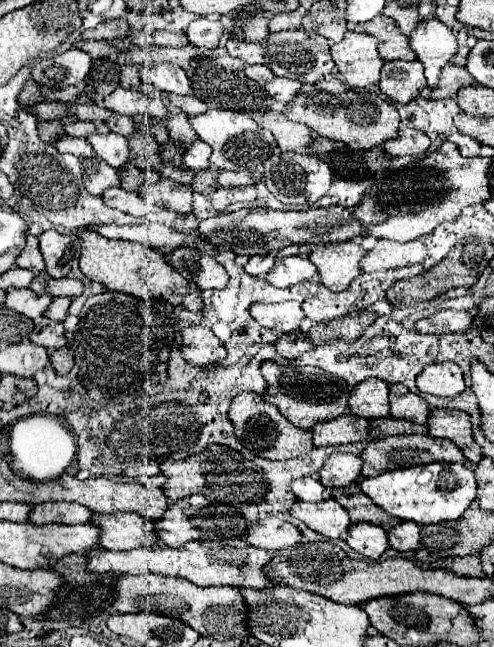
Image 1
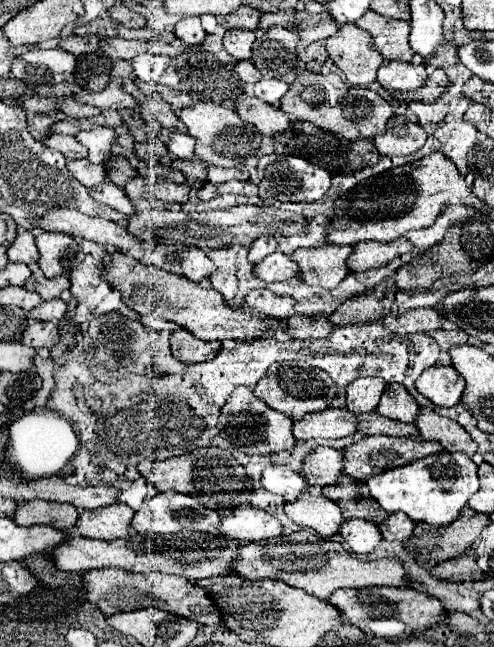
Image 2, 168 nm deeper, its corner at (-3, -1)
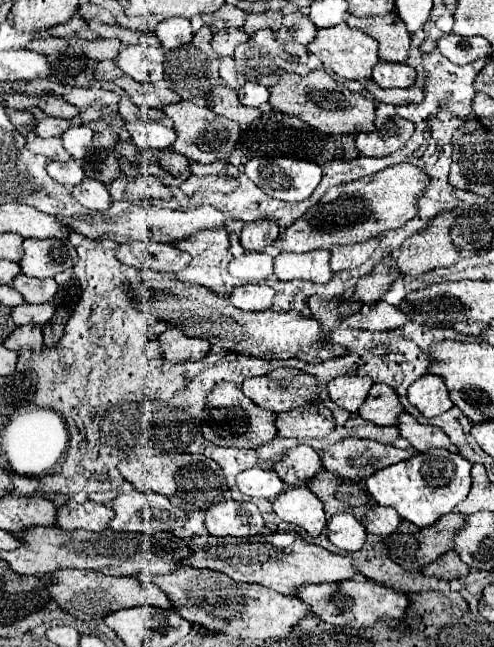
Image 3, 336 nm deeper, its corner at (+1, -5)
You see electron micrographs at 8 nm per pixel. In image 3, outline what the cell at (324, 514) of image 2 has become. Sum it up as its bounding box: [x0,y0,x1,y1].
[273,486,327,536]

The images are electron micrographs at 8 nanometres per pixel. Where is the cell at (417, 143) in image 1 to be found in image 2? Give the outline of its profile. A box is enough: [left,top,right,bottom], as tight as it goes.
[373,116,425,156]

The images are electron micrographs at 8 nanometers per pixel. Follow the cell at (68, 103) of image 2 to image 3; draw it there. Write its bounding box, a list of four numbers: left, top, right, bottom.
[37,94,79,120]

